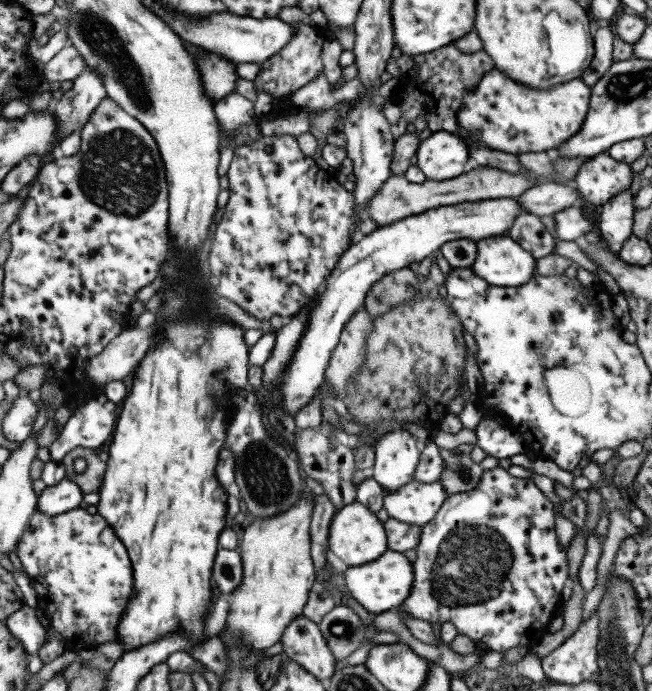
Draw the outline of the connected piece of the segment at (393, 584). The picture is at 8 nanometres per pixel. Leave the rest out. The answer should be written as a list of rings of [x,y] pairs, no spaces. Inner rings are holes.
[[[388,549],[373,562],[361,564],[358,567],[348,567],[343,572],[343,577],[354,600],[357,600],[369,612],[378,614],[390,610],[390,608],[401,606],[408,598],[414,580],[413,563],[404,553]]]

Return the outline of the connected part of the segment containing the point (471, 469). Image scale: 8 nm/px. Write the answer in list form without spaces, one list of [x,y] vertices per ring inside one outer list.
[[[460,444],[456,448],[447,450],[441,448],[443,458],[443,471],[439,482],[443,484],[447,496],[458,492],[472,490],[480,482],[483,475],[483,467],[471,459],[474,444]]]

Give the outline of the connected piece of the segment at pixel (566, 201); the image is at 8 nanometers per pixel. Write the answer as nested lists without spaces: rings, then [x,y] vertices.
[[[548,180],[526,189],[517,199],[524,213],[553,216],[557,212],[574,206],[579,200],[577,187]]]

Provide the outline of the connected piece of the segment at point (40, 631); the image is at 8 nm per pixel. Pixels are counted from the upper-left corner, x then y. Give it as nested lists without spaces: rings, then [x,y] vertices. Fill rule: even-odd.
[[[24,604],[20,610],[7,616],[5,624],[22,643],[28,656],[37,653],[47,639],[45,627],[40,623],[34,611],[35,609]]]

